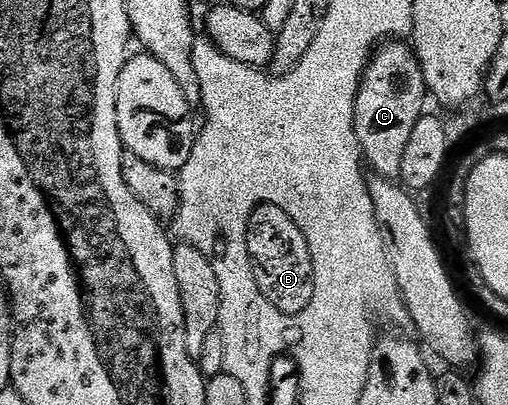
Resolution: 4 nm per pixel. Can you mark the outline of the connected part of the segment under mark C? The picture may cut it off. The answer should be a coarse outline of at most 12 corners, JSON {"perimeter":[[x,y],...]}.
{"perimeter":[[405,41],[373,51],[354,109],[365,165],[391,180],[427,109]]}

